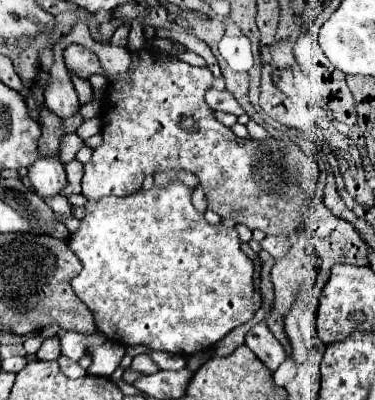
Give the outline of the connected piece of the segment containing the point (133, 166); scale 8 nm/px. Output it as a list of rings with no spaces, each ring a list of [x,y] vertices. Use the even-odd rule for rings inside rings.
[[[139,49],[131,55],[133,61],[129,71],[113,79],[117,101],[105,105],[104,113],[113,111],[113,115],[103,117],[103,145],[93,149],[93,157],[85,165],[83,195],[89,201],[107,195],[125,197],[135,193],[147,175],[159,171],[191,171],[201,181],[207,207],[223,219],[229,217],[249,229],[261,229],[265,235],[293,237],[299,233],[299,227],[303,227],[311,215],[311,197],[315,193],[315,189],[303,189],[301,205],[301,169],[307,165],[307,155],[303,153],[301,157],[299,145],[291,139],[267,137],[265,141],[257,141],[235,137],[229,127],[213,117],[213,109],[209,109],[203,99],[213,83],[209,67],[193,67],[179,59],[175,61],[175,57],[165,57],[161,53],[155,55],[153,51],[149,53],[149,49]]]

